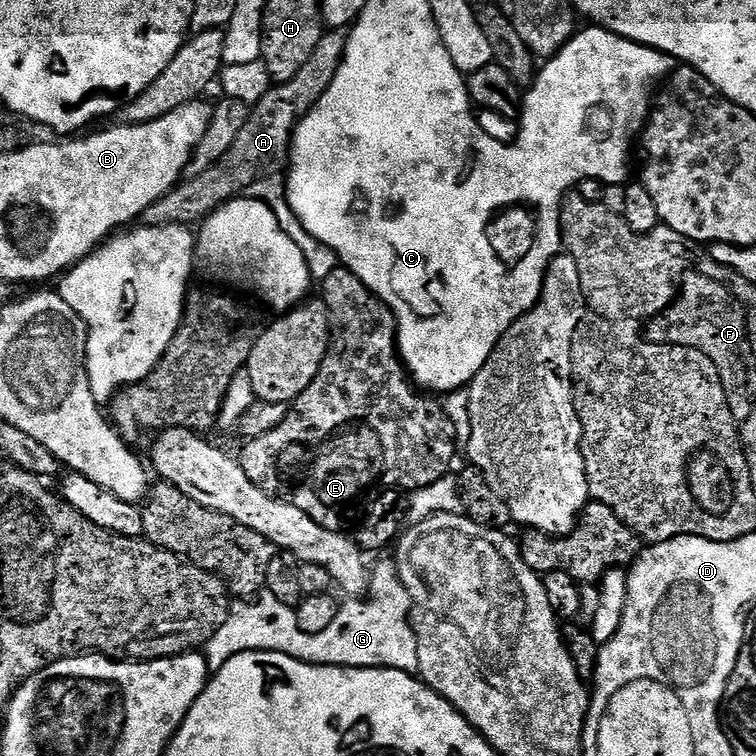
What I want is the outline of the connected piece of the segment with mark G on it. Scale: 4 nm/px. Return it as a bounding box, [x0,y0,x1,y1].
[206,560,418,674]

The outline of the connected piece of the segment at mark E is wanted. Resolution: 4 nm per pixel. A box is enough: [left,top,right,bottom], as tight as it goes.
[238,266,456,532]

